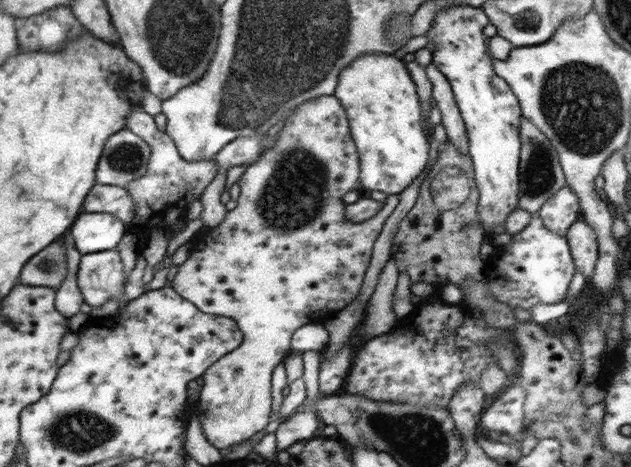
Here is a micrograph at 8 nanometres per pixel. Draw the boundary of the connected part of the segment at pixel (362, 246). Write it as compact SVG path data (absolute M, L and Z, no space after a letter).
M334 95L322 96L312 100L306 100L300 103L294 109L294 113L290 115L278 132L278 137L274 141L274 145L270 149L266 149L265 153L256 161L256 164L246 168L242 176L238 179L237 184L240 186L240 195L237 199L237 206L226 213L224 221L214 228L211 228L206 234L203 234L195 243L190 256L184 263L179 265L178 272L171 281L173 287L184 300L192 302L200 311L210 315L231 317L238 328L242 332L242 343L234 350L222 356L218 361L214 362L203 373L204 384L198 393L198 415L200 416L200 425L204 437L219 450L230 447L235 443L247 441L257 431L262 431L270 423L270 412L272 411L272 373L279 363L283 363L287 354L291 349L291 337L293 333L303 325L317 323L322 316L327 313L337 313L344 309L348 304L352 303L359 295L364 281L364 276L373 253L373 247L377 237L380 235L389 215L396 209L399 204L400 196L388 195L384 207L380 213L370 217L366 221L352 222L344 217L344 208L346 204L342 201L342 197L357 188L359 183L359 154L356 144L350 135L350 124L348 124L348 114L344 111L344 106Z

